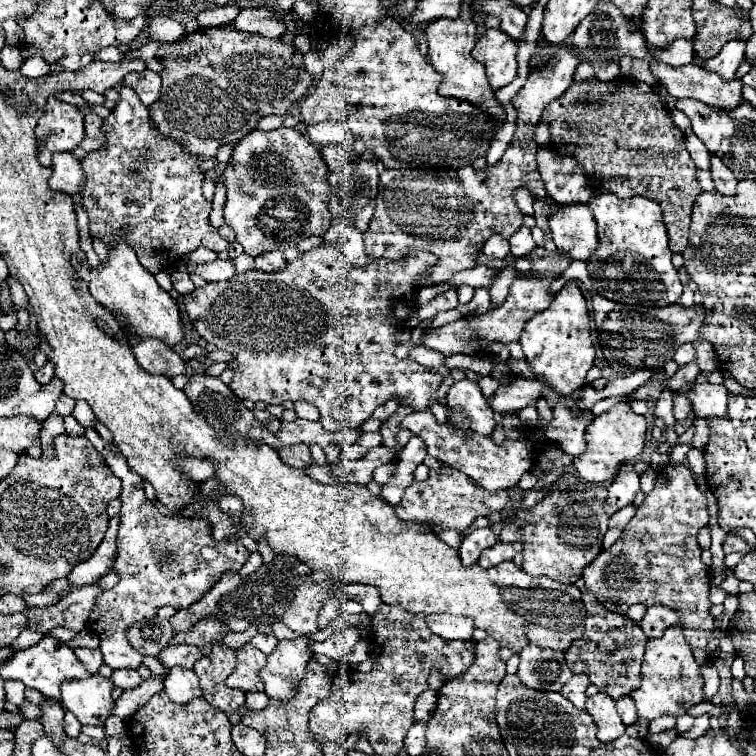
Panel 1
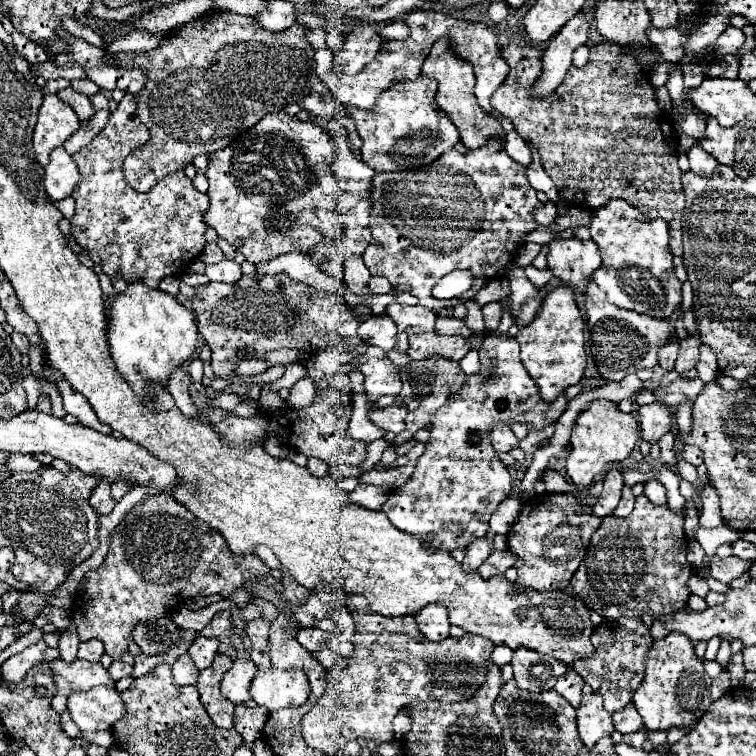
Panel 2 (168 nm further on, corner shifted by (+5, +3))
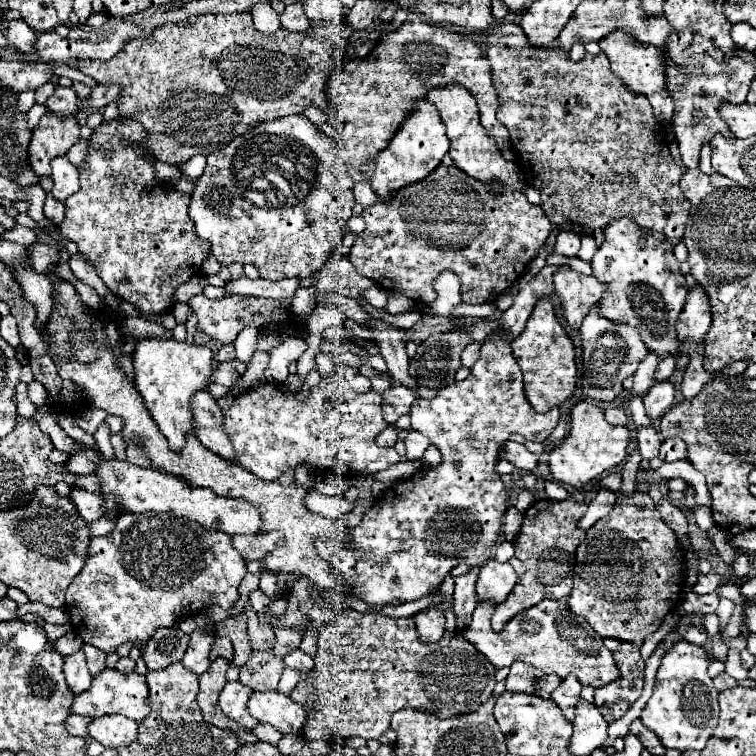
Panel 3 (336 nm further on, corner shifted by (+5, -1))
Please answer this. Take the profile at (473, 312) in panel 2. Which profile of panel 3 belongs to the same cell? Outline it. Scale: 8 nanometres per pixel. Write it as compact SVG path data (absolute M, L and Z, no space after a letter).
M470 343L464 351L462 351L462 365L466 369L472 369L472 365L478 361L480 355L480 343Z

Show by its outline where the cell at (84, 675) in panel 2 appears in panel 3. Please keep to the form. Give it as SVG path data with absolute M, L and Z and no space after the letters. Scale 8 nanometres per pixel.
M104 669L92 679L90 691L84 691L74 697L72 711L78 715L90 715L90 717L102 717L110 713L122 713L134 721L146 719L150 715L150 701L148 701L148 687L146 687L146 677L138 673L122 675L116 669Z

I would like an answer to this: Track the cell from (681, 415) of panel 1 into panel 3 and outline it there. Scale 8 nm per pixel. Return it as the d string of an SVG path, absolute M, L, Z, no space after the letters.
M650 425L650 427L638 427L638 449L644 459L658 457L660 451L660 433Z

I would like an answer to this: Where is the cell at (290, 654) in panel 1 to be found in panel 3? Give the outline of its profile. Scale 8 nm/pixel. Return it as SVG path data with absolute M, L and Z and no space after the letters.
M254 691L248 701L248 711L254 719L276 727L282 735L302 735L306 711L288 695L280 695L278 691Z

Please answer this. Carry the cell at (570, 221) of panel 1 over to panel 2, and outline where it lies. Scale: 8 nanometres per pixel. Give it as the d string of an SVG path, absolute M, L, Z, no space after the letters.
M552 239L548 243L548 267L550 271L566 281L570 287L584 293L586 283L600 267L600 251L592 239Z

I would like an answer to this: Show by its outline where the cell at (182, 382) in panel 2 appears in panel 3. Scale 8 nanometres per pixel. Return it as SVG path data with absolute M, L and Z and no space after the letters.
M196 393L192 397L192 411L196 421L196 437L200 443L212 453L238 465L234 447L228 435L222 431L222 409L218 407L216 399L206 393Z

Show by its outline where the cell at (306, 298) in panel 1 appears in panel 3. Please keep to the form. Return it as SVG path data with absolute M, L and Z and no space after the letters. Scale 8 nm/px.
M194 295L188 301L190 309L196 313L198 317L198 329L202 333L206 333L208 337L220 341L222 345L226 343L234 343L236 335L242 331L242 327L246 325L256 325L260 331L270 333L270 331L290 331L290 329L300 329L302 323L298 321L298 317L292 313L292 303L290 301L282 301L282 299L260 299L260 297L240 297L240 295L226 295L220 301L208 299L206 295Z

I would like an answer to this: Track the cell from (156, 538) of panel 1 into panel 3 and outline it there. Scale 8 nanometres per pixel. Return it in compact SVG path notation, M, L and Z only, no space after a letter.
M146 511L146 513L122 513L114 531L104 535L104 537L94 537L90 539L90 545L88 545L88 559L86 559L86 565L82 567L82 571L76 575L76 579L70 583L68 587L68 593L66 593L66 609L70 613L70 621L74 625L74 631L76 635L84 641L84 643L90 643L106 653L114 653L122 643L126 641L146 641L150 639L150 635L160 629L160 627L172 627L174 623L177 623L183 615L194 615L196 611L204 609L204 607L222 607L222 609L230 609L238 599L238 585L240 581L244 579L244 559L240 557L240 553L232 547L230 543L230 535L224 535L224 533L216 533L216 531L210 531L210 529L204 529L200 523L192 523L188 519L182 519L182 517L174 517L170 513L152 513L152 511Z

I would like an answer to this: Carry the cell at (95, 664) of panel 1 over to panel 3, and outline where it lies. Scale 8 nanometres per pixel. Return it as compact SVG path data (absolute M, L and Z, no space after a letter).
M84 645L82 651L84 651L84 655L86 655L88 669L90 669L90 675L92 675L92 677L98 675L98 671L104 671L104 669L106 669L106 665L104 665L106 653L104 653L104 651L98 651L94 645Z

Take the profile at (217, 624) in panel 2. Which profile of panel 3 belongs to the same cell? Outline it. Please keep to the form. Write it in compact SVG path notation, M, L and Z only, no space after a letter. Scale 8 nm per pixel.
M240 613L236 617L228 617L216 625L218 637L228 637L234 645L232 665L236 665L236 667L242 667L252 653L246 629L248 629L248 617L244 613Z

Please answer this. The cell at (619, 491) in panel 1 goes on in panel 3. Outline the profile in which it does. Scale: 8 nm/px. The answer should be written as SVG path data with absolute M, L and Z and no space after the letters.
M600 489L598 495L588 505L588 511L578 519L578 527L582 527L584 531L588 531L598 519L606 517L612 511L614 503L616 503L616 495L610 489Z

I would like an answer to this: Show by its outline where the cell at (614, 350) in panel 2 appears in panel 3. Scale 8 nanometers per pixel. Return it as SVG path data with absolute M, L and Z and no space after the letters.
M594 307L584 319L580 335L582 335L582 377L580 377L582 393L598 401L614 401L622 393L622 381L630 377L636 371L638 363L648 355L646 345L642 343L638 331L634 331L628 325L608 321L606 317L600 315L598 307Z

